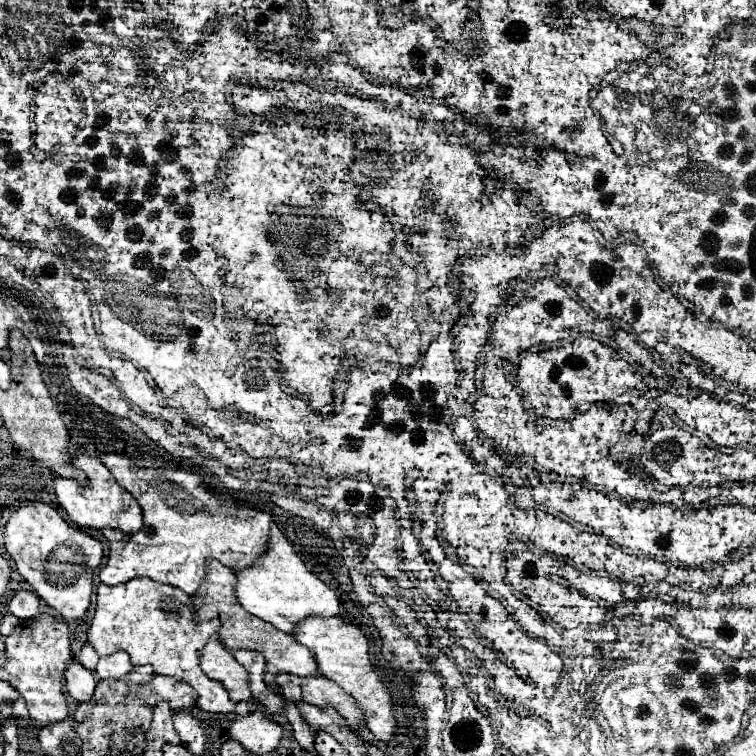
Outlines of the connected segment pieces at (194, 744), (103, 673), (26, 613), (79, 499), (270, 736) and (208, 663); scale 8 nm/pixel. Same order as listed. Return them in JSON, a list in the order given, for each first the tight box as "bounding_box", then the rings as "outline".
[{"bounding_box":[174,712,206,754],"outline":[[[176,712],[174,726],[176,726],[176,732],[180,734],[182,744],[186,744],[194,754],[202,754],[206,750],[204,728],[190,712]]]},{"bounding_box":[98,652,134,678],"outline":[[[114,652],[110,656],[102,656],[98,662],[98,676],[100,678],[120,678],[126,676],[134,666],[130,664],[130,656],[126,652]]]},{"bounding_box":[8,590,40,620],"outline":[[[20,590],[10,600],[8,608],[18,620],[28,620],[28,618],[34,618],[40,614],[40,598],[34,592]]]},{"bounding_box":[54,454,142,534],"outline":[[[86,454],[72,456],[72,464],[86,472],[88,482],[78,484],[74,480],[64,480],[60,476],[54,478],[54,492],[60,502],[60,506],[66,510],[66,514],[76,522],[84,524],[88,528],[120,528],[126,534],[134,534],[142,528],[142,510],[138,502],[132,498],[130,492],[126,492],[112,476],[112,472],[98,460]]]},{"bounding_box":[228,710,282,754],"outline":[[[256,710],[248,716],[236,716],[228,726],[228,736],[240,742],[248,752],[264,754],[278,746],[282,738],[282,726],[268,714]]]},{"bounding_box":[200,640,252,702],"outline":[[[208,640],[208,644],[200,650],[200,668],[208,678],[220,680],[220,684],[224,684],[232,702],[252,700],[246,668],[234,660],[234,656],[220,644],[220,640]]]}]

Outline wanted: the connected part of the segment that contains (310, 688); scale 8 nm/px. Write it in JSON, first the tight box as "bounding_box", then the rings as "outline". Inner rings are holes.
{"bounding_box":[300,676,364,726],"outline":[[[310,676],[310,678],[302,678],[300,680],[302,686],[302,700],[314,706],[332,706],[338,714],[342,714],[346,718],[348,724],[356,724],[362,726],[364,724],[364,716],[358,708],[358,704],[354,702],[354,698],[350,694],[346,694],[338,684],[334,684],[332,680],[328,680],[326,676]]]}

